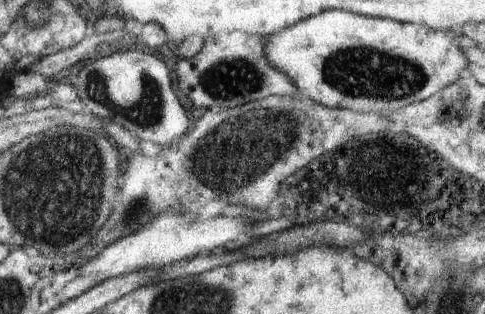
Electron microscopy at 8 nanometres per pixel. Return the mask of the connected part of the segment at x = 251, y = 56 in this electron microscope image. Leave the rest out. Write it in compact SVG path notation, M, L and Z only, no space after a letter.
M228 32L202 38L203 46L193 58L180 58L175 69L178 88L185 94L197 112L209 109L231 109L263 99L271 94L287 96L298 94L291 80L269 68L263 56L264 36L251 36L244 32Z

